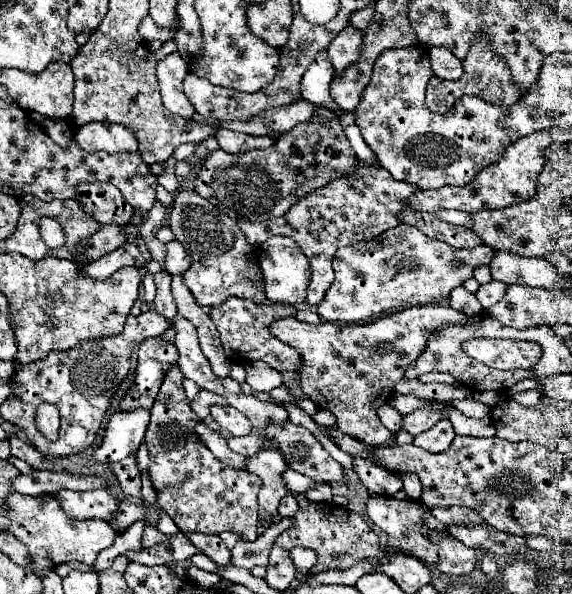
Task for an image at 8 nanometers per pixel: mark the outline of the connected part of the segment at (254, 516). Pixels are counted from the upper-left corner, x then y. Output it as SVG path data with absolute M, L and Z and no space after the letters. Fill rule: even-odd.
M170 367L166 373L166 379L160 387L160 393L154 401L154 407L150 409L152 419L146 431L146 447L150 453L150 479L158 491L158 505L172 517L172 521L178 525L182 533L222 533L222 531L234 531L242 535L244 541L254 541L256 529L258 529L258 501L256 495L262 487L262 481L242 469L226 467L222 461L214 459L208 447L200 443L200 439L194 433L194 425L198 417L188 405L184 387L182 387L184 375L178 367Z

